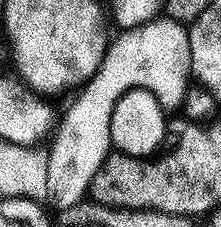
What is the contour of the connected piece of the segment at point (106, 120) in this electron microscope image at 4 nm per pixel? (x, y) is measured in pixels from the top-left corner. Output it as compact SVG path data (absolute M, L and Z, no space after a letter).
M157 17L140 28L125 30L118 36L120 37L117 41L115 38L109 44L104 61L96 70L95 76L89 78L89 81L83 86L80 91L82 93L69 107L64 119L59 120L58 128L55 130L56 139L52 143L51 151L48 151L46 163L48 196L49 200L55 203L57 210L69 209L85 200L94 175L111 152L112 113L114 113L118 101L127 91L134 89L148 91L155 96L166 111L172 111L174 108L177 110L184 102L191 78L188 29L185 24L169 17Z

